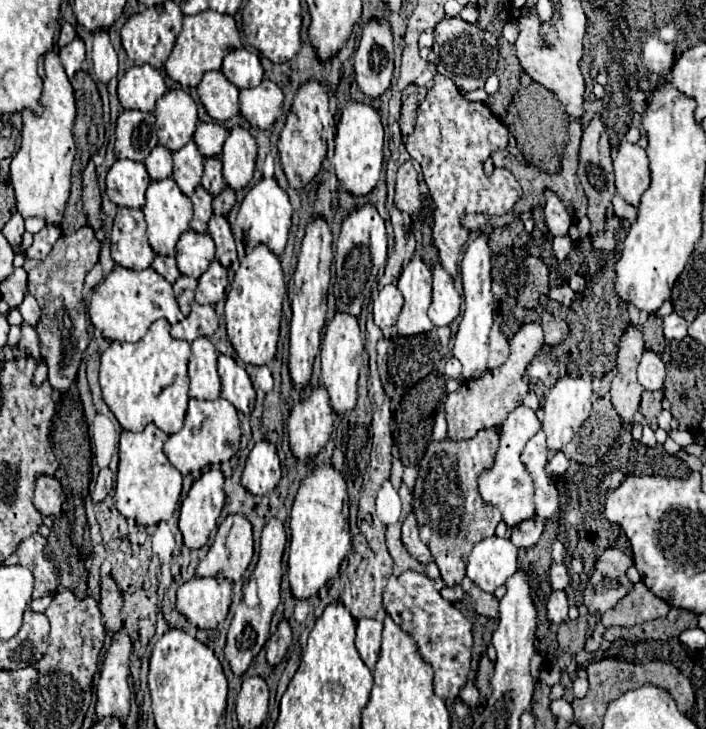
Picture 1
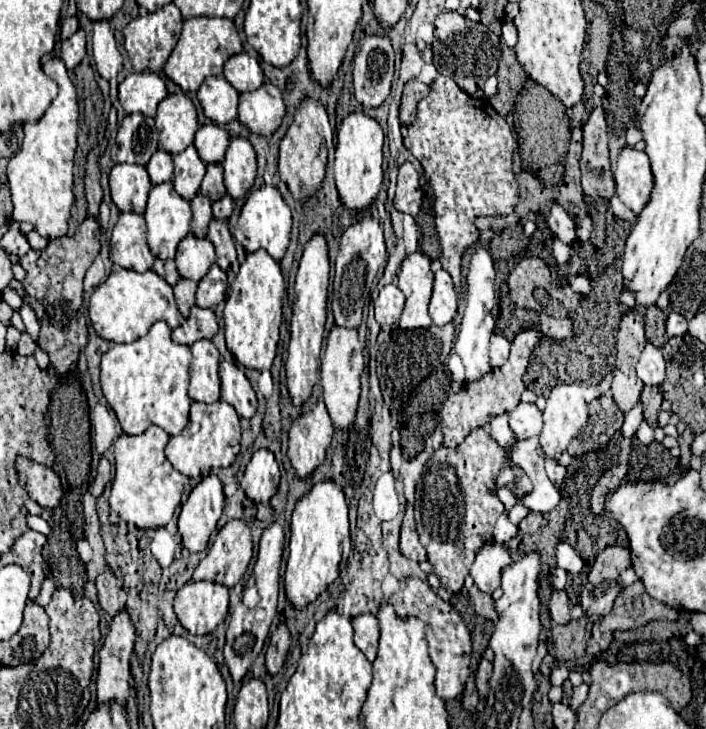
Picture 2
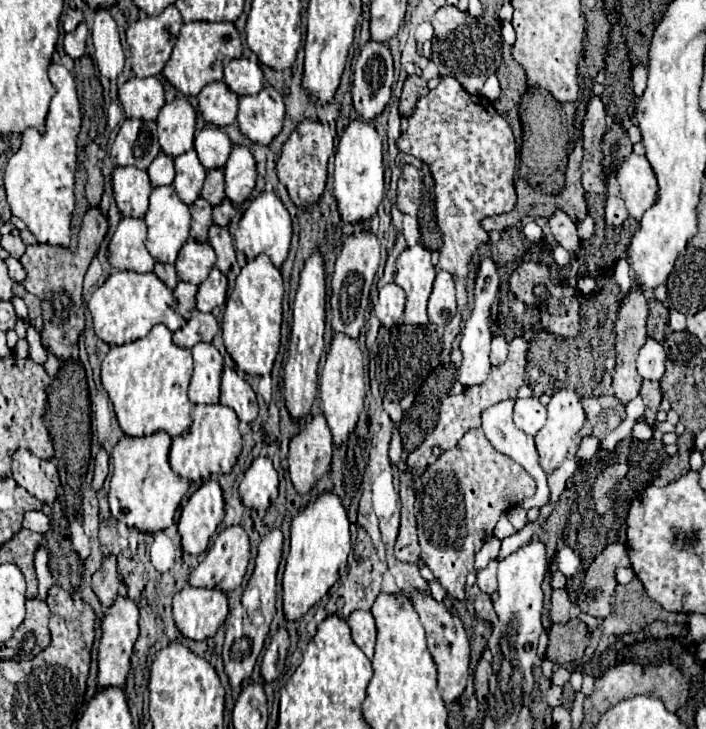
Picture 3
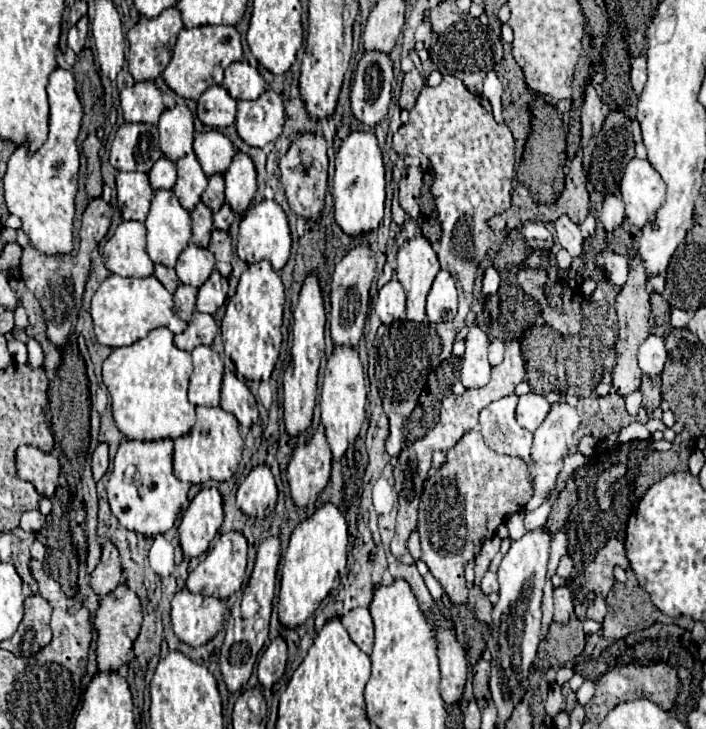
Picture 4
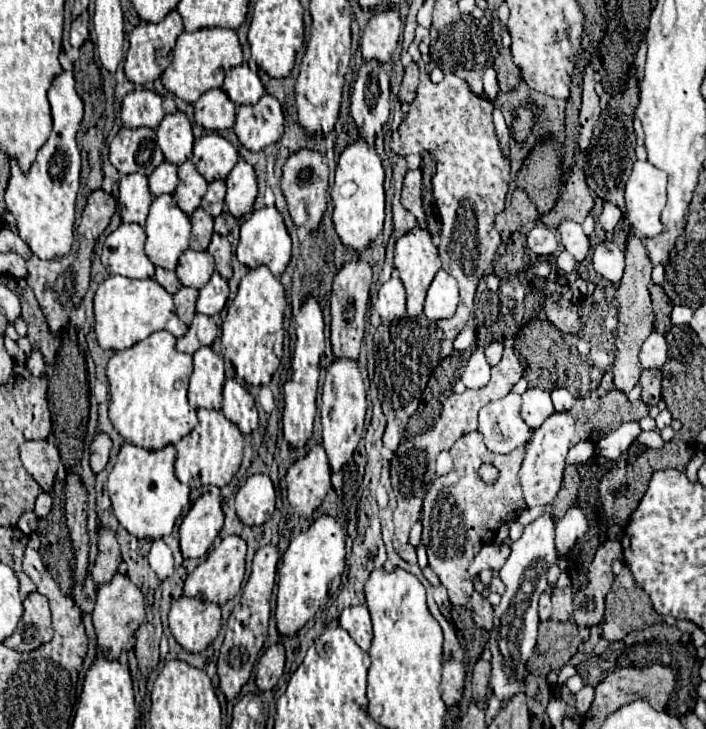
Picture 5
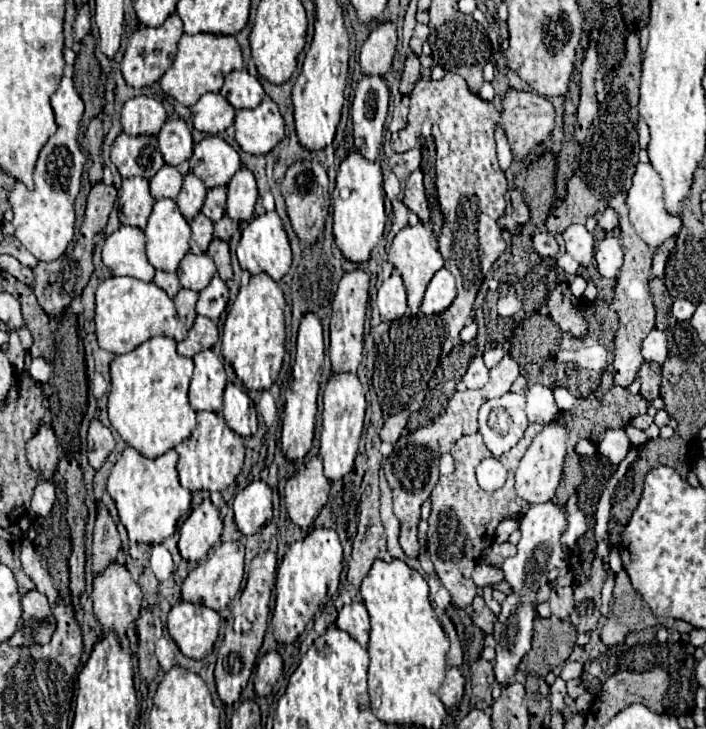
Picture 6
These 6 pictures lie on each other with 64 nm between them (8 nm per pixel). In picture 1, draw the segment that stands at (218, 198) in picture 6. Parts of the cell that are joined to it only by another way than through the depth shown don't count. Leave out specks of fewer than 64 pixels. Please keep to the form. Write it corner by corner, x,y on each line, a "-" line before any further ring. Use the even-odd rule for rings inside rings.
206,158
204,160
204,174
202,174
202,186
212,194
220,194
226,184
224,184
224,176
222,176
222,162
220,158

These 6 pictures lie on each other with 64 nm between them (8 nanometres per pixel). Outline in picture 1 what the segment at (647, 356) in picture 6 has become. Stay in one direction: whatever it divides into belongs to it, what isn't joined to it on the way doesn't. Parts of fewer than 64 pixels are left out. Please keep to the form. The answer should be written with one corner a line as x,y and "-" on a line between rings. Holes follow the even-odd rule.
644,352
642,362
638,366
638,382
642,384
642,388
650,392
662,390
665,377
666,365
660,360
660,356
654,352

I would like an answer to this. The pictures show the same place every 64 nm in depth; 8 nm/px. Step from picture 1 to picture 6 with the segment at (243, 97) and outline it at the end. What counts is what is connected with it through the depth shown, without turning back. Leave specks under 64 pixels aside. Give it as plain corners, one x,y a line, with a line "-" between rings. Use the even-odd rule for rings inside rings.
270,98
252,110
238,110
234,128
236,142
248,154
268,154
284,138
282,114

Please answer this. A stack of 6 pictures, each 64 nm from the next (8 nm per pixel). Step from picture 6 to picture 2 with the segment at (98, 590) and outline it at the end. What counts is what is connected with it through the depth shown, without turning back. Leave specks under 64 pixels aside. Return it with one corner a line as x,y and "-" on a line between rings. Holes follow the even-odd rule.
120,612
112,622
98,664
98,706
108,700
120,700
126,706
130,694
130,656
134,648
134,626
126,612

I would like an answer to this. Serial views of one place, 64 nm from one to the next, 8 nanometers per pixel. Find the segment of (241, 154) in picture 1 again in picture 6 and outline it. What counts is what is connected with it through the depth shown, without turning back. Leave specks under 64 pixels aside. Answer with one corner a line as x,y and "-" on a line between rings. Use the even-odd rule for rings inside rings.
242,166
240,172
236,172
236,176
232,176
232,180
228,182
226,214
234,222
250,220
254,216
256,198
258,198
258,190
256,190
254,174
246,166

